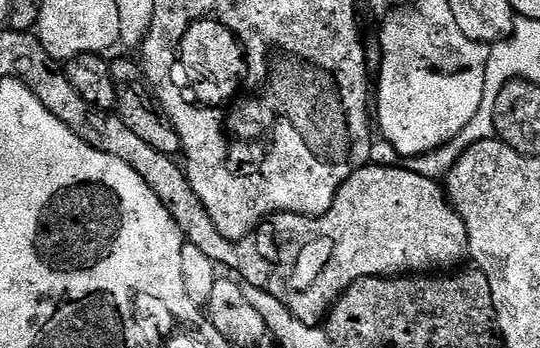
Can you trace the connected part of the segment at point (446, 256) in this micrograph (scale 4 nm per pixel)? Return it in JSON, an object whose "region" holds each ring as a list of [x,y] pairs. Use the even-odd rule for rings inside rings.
{"region":[[[57,63],[50,66],[32,66],[28,70],[28,78],[32,78],[32,85],[40,94],[44,94],[42,104],[48,102],[46,108],[52,106],[50,112],[56,110],[54,116],[60,114],[58,120],[68,118],[73,128],[76,126],[76,134],[86,144],[90,144],[98,152],[106,156],[114,156],[114,160],[122,160],[122,164],[130,164],[134,172],[162,200],[164,207],[174,216],[174,220],[184,232],[184,237],[191,245],[201,249],[205,256],[210,256],[210,260],[216,263],[217,267],[229,266],[236,275],[245,283],[249,282],[256,290],[265,290],[272,298],[277,298],[281,302],[283,309],[289,315],[298,313],[300,318],[306,322],[315,322],[318,327],[321,325],[316,321],[316,317],[324,322],[325,317],[320,315],[323,311],[326,314],[336,305],[336,299],[348,289],[352,283],[360,278],[383,278],[385,276],[428,276],[433,272],[448,272],[459,264],[463,258],[469,257],[468,233],[466,224],[462,216],[454,209],[443,185],[440,186],[432,178],[427,178],[424,174],[415,174],[412,170],[399,170],[396,166],[375,166],[369,164],[360,170],[347,175],[344,183],[340,185],[340,190],[332,201],[332,207],[324,214],[324,219],[318,224],[318,231],[324,236],[324,250],[336,250],[332,254],[332,262],[328,262],[328,270],[316,278],[316,286],[312,282],[304,282],[304,250],[308,250],[308,242],[312,242],[310,231],[313,229],[310,217],[303,214],[274,214],[271,218],[264,219],[260,223],[254,236],[243,238],[240,242],[232,242],[210,220],[210,212],[202,204],[198,192],[194,192],[190,186],[190,180],[185,174],[185,167],[171,154],[158,152],[158,148],[150,148],[141,140],[135,132],[130,132],[126,124],[120,119],[119,113],[107,110],[97,110],[86,104],[82,96],[74,91],[74,84],[64,74],[63,69],[58,68]]]}

